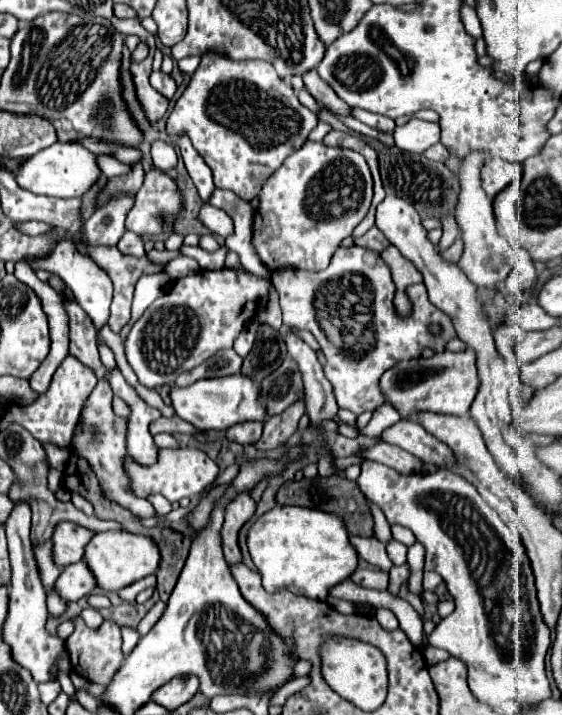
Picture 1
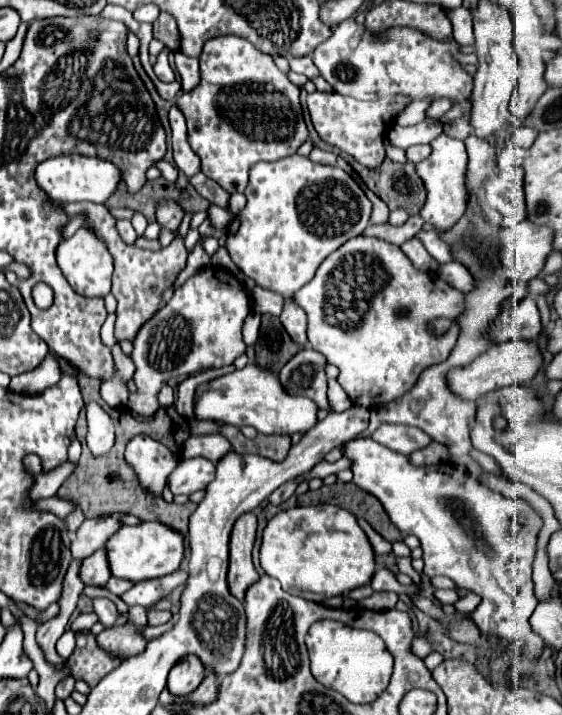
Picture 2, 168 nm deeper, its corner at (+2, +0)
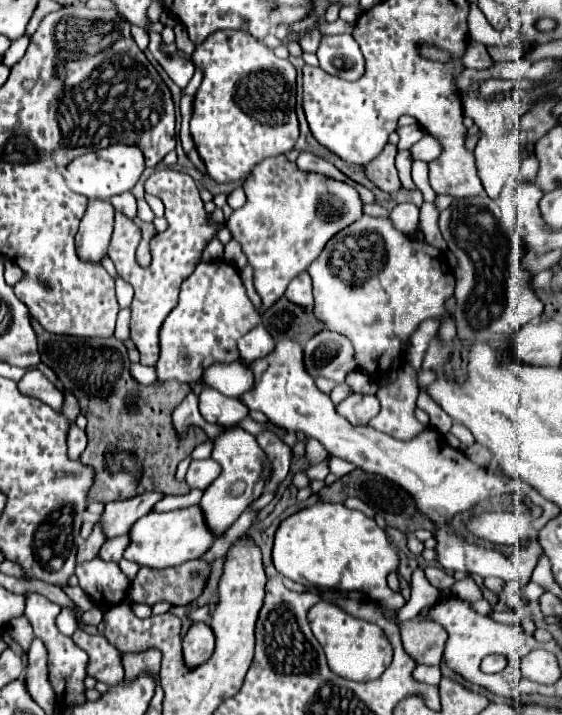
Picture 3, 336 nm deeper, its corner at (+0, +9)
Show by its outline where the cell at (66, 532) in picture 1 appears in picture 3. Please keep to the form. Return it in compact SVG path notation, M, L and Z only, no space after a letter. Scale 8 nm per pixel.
M144 492L144 494L128 498L128 500L108 502L106 510L104 510L102 518L100 518L106 536L114 538L114 536L120 536L120 534L128 534L132 524L138 518L150 514L154 504L158 500L162 500L162 498L164 498L162 492Z

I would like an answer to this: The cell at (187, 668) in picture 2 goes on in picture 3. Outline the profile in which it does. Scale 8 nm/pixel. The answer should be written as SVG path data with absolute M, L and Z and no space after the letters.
M194 622L184 636L184 660L190 668L202 664L212 656L214 632L206 622Z

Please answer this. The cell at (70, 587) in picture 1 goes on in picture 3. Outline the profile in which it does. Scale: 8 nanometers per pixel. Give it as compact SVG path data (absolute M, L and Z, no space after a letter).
M118 536L118 538L110 538L102 548L100 548L100 558L102 560L114 560L114 562L120 562L122 560L122 554L124 550L128 548L130 544L130 536Z

